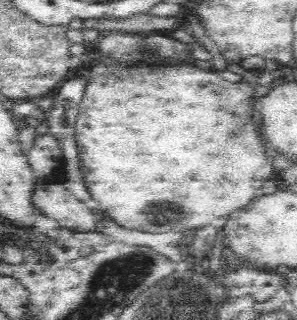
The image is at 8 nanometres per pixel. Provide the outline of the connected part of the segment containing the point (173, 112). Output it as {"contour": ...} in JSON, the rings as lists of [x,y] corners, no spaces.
{"contour":[[[194,61],[180,64],[180,66],[138,66],[138,68],[126,68],[121,64],[106,66],[97,62],[88,74],[88,83],[85,85],[84,98],[80,102],[76,120],[75,141],[82,148],[82,154],[79,156],[82,162],[81,174],[86,178],[87,191],[92,194],[91,198],[96,200],[100,210],[126,230],[153,232],[154,234],[172,231],[184,234],[184,230],[190,231],[208,226],[216,218],[224,218],[224,216],[244,208],[246,204],[250,204],[250,200],[256,198],[258,189],[262,188],[266,182],[270,183],[276,180],[274,167],[270,158],[266,156],[265,147],[263,147],[258,130],[256,130],[256,124],[252,120],[254,88],[256,86],[243,81],[235,84],[226,82],[226,80],[218,78],[214,72],[200,70],[200,66],[209,68],[209,66]]]}

